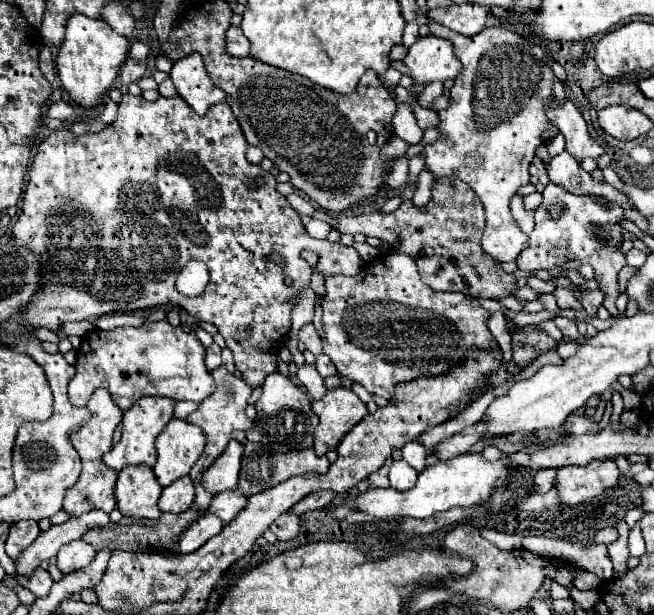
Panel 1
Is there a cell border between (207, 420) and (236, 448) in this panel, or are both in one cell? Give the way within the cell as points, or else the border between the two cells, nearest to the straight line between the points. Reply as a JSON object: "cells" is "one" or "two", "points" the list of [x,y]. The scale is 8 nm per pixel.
{"cells":"two","points":[[213,495],[202,486],[203,473],[218,456],[224,453],[226,446],[233,439]]}

